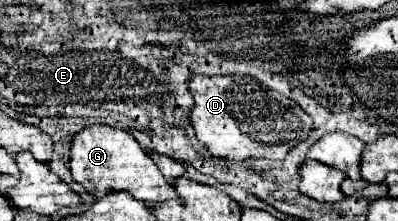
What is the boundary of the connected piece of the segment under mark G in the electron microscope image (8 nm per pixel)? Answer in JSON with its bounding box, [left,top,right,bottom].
[69,124,177,202]

